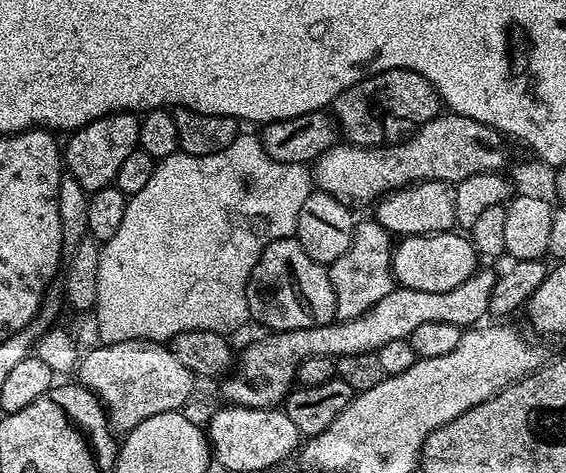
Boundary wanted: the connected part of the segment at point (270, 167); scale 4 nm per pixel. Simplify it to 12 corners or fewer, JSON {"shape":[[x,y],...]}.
{"shape":[[162,158],[102,242],[100,342],[249,321],[307,165]]}

